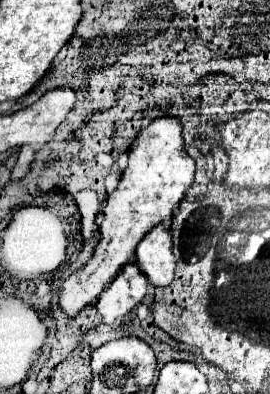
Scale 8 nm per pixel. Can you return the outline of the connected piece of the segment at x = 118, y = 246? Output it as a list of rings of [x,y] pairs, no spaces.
[[[156,118],[144,128],[130,148],[128,166],[118,182],[118,188],[108,196],[104,206],[104,222],[100,224],[100,242],[94,248],[92,258],[72,272],[58,290],[58,304],[66,316],[74,318],[86,306],[98,302],[104,288],[118,276],[118,272],[134,260],[138,242],[162,220],[174,214],[174,206],[194,182],[194,160],[184,150],[182,124],[176,118]]]

